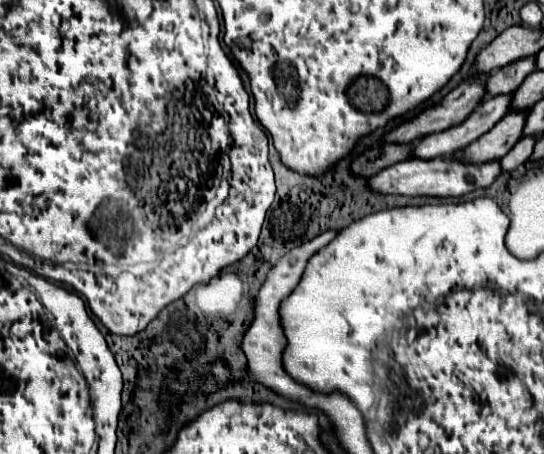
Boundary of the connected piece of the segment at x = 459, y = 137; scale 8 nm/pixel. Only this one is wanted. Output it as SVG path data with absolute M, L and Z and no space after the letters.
M514 93L486 97L482 101L482 105L476 107L476 111L472 111L472 115L464 123L450 127L446 131L440 131L440 133L422 137L422 141L414 149L414 157L432 159L432 157L440 157L440 155L452 155L456 151L468 147L480 135L490 131L490 127L494 127L494 123L498 123L510 111L512 97L514 97Z

